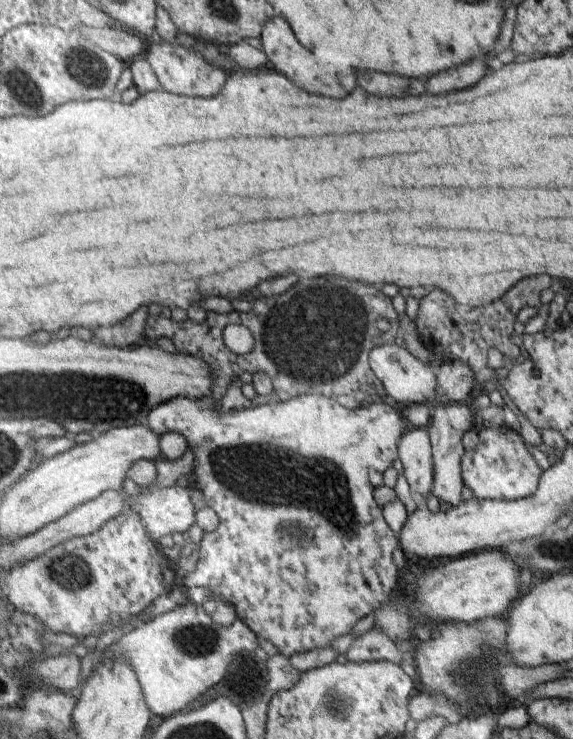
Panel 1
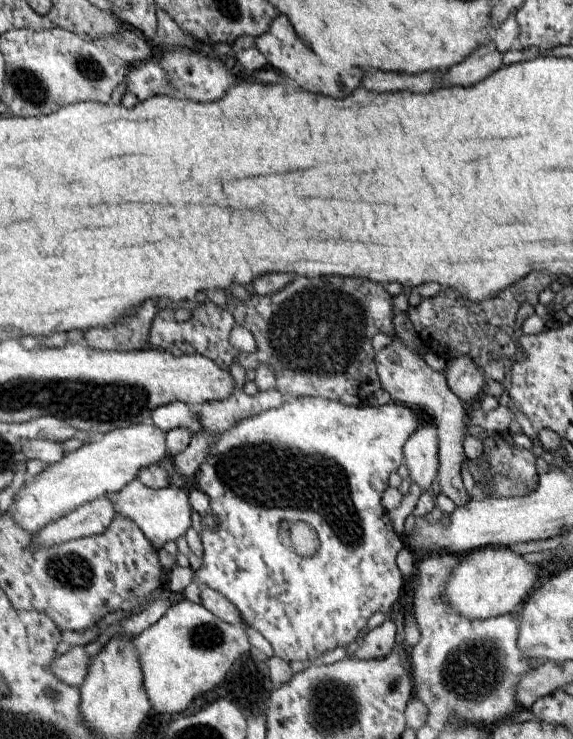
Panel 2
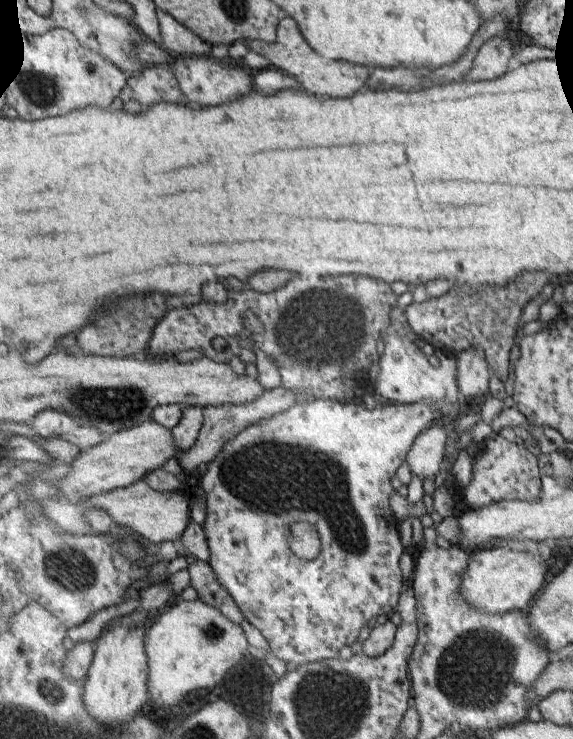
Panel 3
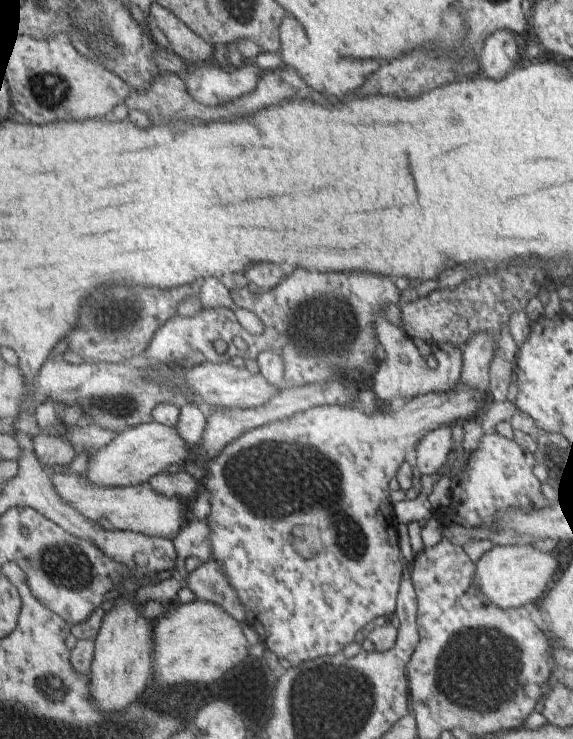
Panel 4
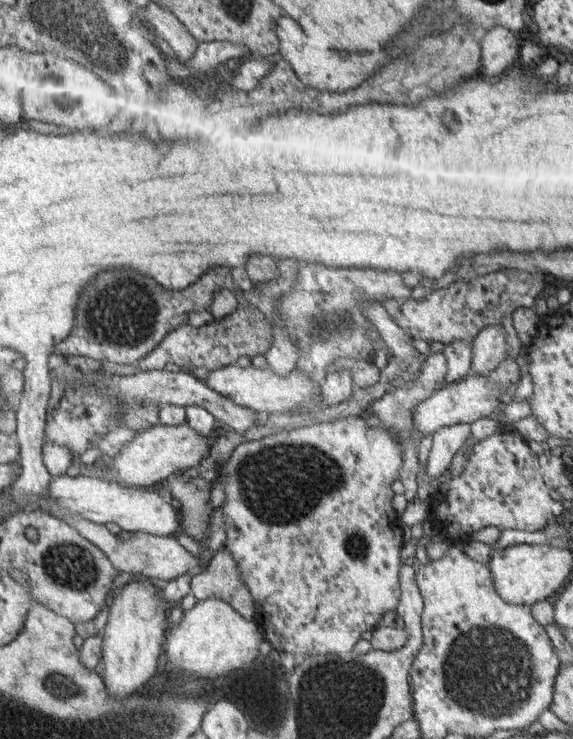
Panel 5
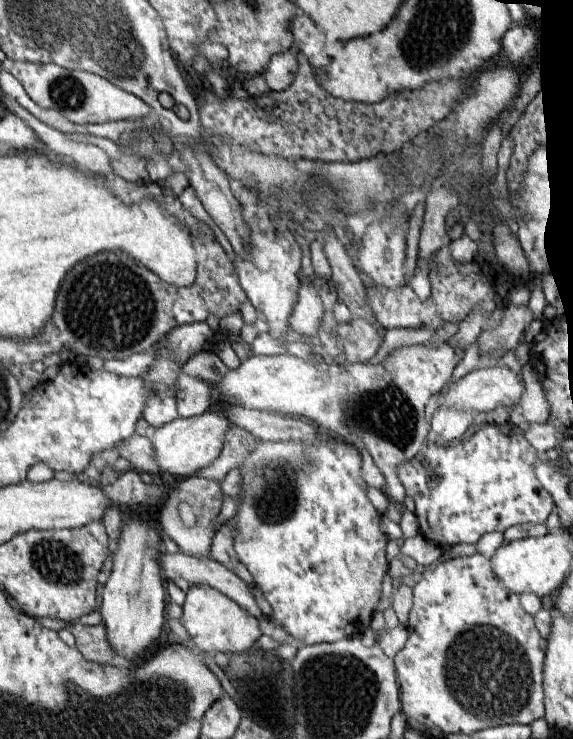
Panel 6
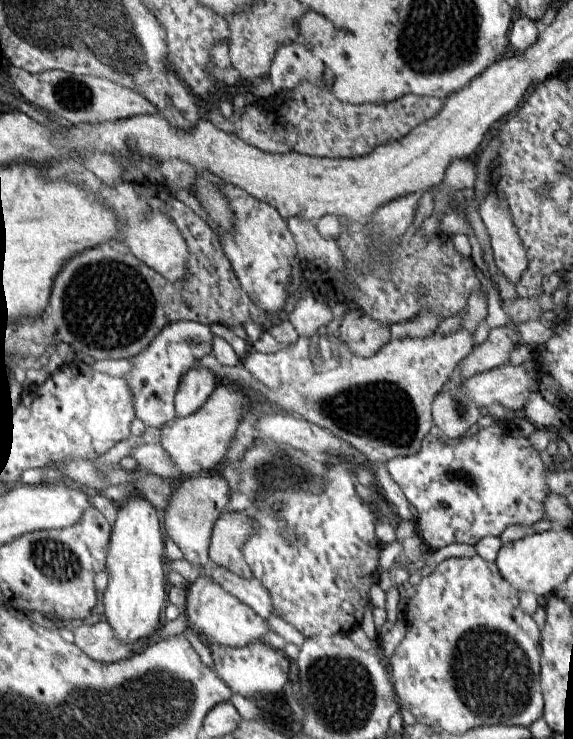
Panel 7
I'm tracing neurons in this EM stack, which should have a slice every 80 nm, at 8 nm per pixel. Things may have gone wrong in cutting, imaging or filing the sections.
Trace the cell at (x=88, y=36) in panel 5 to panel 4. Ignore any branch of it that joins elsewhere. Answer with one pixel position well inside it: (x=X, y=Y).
(x=101, y=27)

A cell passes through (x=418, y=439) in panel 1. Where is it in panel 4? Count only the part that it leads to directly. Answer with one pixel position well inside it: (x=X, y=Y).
(x=433, y=450)

